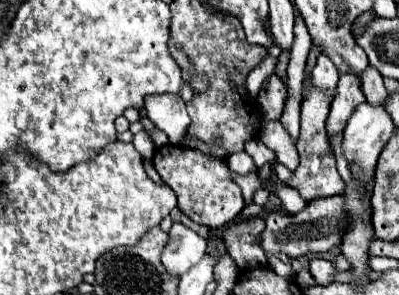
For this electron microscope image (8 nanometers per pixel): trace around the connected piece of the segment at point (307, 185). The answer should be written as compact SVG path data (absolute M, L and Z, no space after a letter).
M311 84L311 90L307 94L307 98L301 102L301 134L299 134L299 142L297 142L297 150L301 156L301 162L297 166L297 170L293 172L293 180L291 180L291 188L297 188L299 194L311 202L315 198L327 198L327 196L337 196L345 192L345 182L341 180L337 168L335 168L335 154L331 150L331 144L327 142L327 132L325 132L325 120L329 114L329 106L331 106L331 96L325 94L323 90L315 88Z

